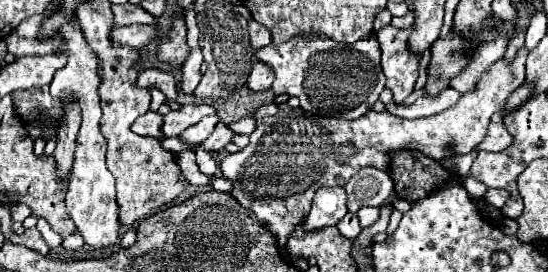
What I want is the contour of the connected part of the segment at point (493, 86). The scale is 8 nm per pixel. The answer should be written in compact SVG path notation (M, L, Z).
M521 47L511 63L507 63L505 59L499 59L497 63L491 65L491 69L487 73L483 73L483 77L475 85L475 91L461 95L457 105L453 105L453 107L449 107L449 109L445 109L437 115L423 117L423 119L413 119L413 121L389 115L387 111L383 111L383 113L367 111L363 117L359 117L355 121L341 121L341 119L317 117L313 113L303 113L303 109L289 109L287 103L263 105L255 111L255 131L249 137L251 139L249 145L245 149L239 149L237 153L225 155L219 161L221 173L223 173L225 179L233 181L231 195L245 209L255 213L259 223L263 223L269 229L269 233L275 237L277 247L283 249L287 245L289 237L293 235L295 227L307 217L307 213L311 209L311 199L313 199L313 195L319 187L345 185L363 167L375 167L375 169L381 169L381 171L389 173L391 171L391 157L389 155L393 151L417 149L423 155L433 157L437 161L447 157L447 149L449 149L449 153L469 153L469 151L473 151L483 141L491 115L497 113L501 109L501 105L507 101L507 97L525 81L527 53L529 53L529 49Z

